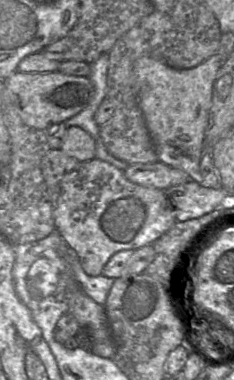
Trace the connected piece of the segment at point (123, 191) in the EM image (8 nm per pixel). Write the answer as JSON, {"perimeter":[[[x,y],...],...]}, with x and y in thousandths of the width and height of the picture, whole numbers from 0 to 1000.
{"perimeter":[[[214,392],[179,418],[175,447],[222,537],[235,603],[321,661],[380,726],[432,724],[449,695],[496,663],[650,642],[756,584],[697,500],[551,476],[521,447],[462,426],[410,416],[333,424],[261,392]]]}

